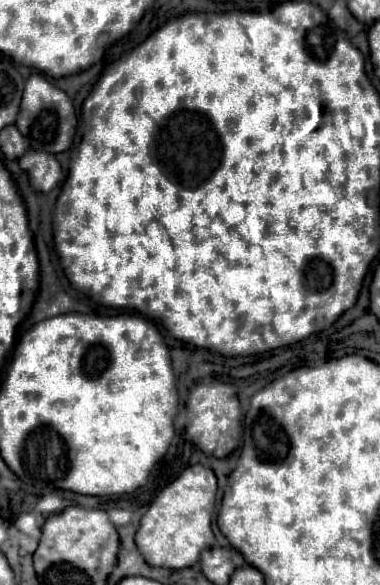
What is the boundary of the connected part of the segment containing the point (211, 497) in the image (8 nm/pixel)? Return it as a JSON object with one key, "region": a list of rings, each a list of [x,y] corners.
{"region":[[[190,465],[168,487],[160,491],[150,509],[140,521],[136,533],[136,545],[144,561],[152,567],[184,569],[198,563],[200,553],[214,545],[214,533],[210,527],[216,501],[216,477],[214,471],[204,465]]]}

